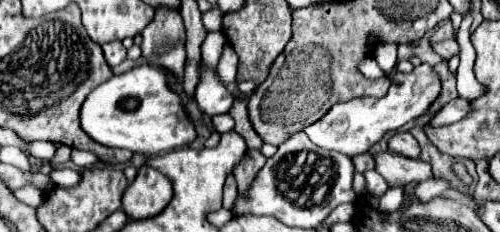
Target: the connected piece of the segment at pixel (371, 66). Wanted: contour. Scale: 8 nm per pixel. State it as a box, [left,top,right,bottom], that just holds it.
[359,55,383,79]

